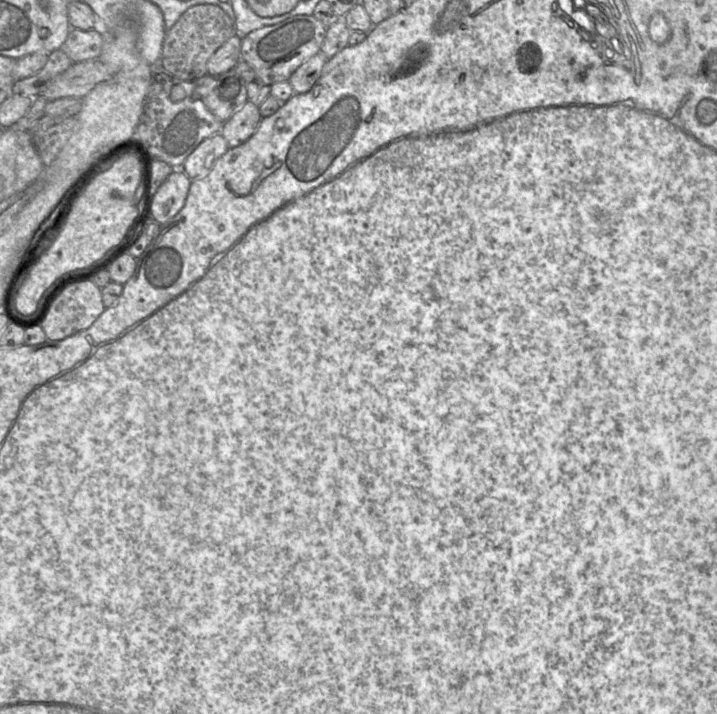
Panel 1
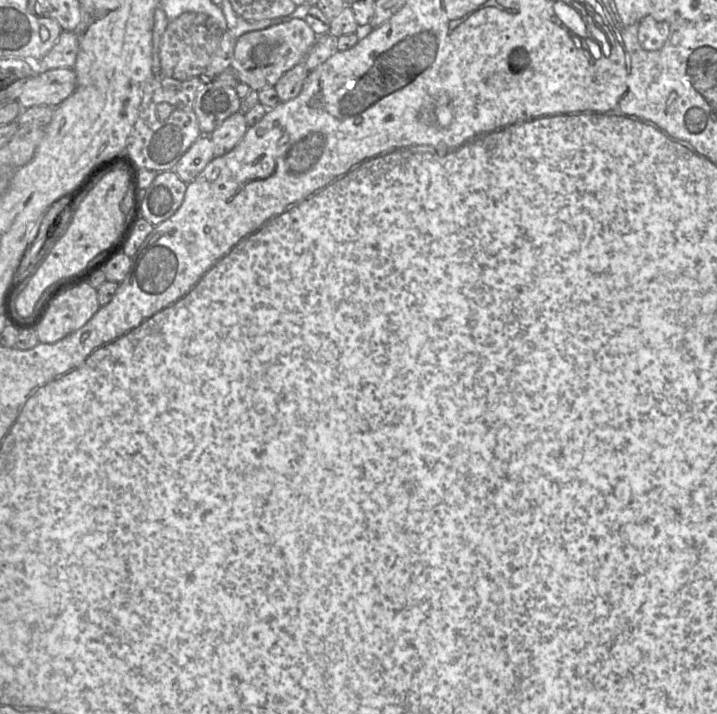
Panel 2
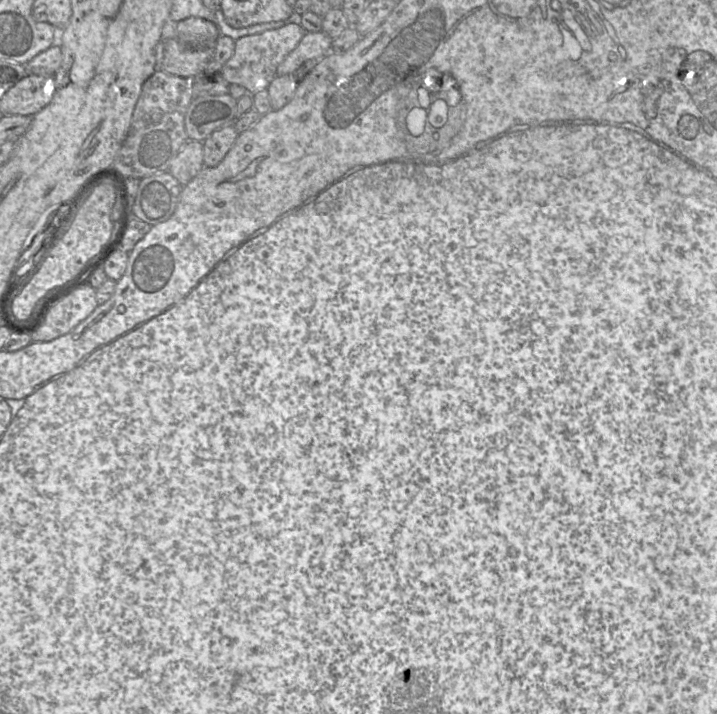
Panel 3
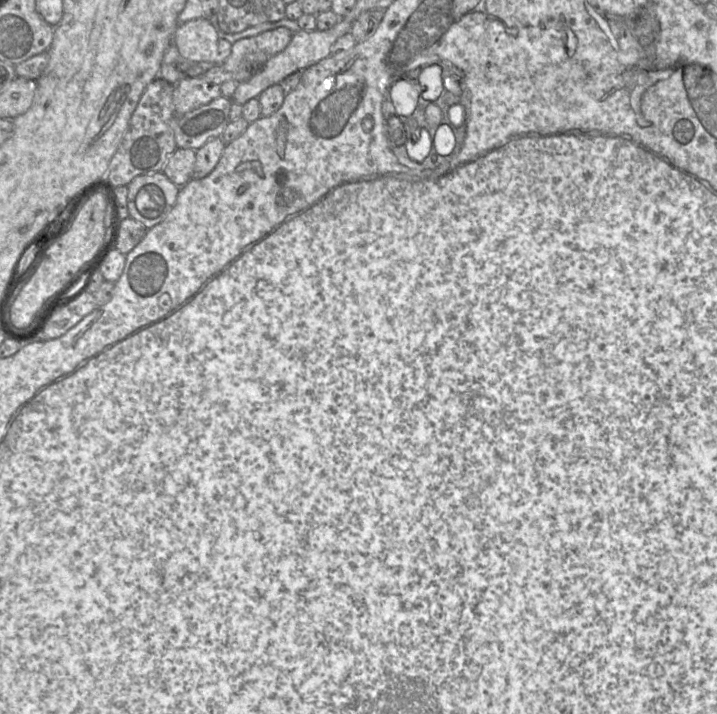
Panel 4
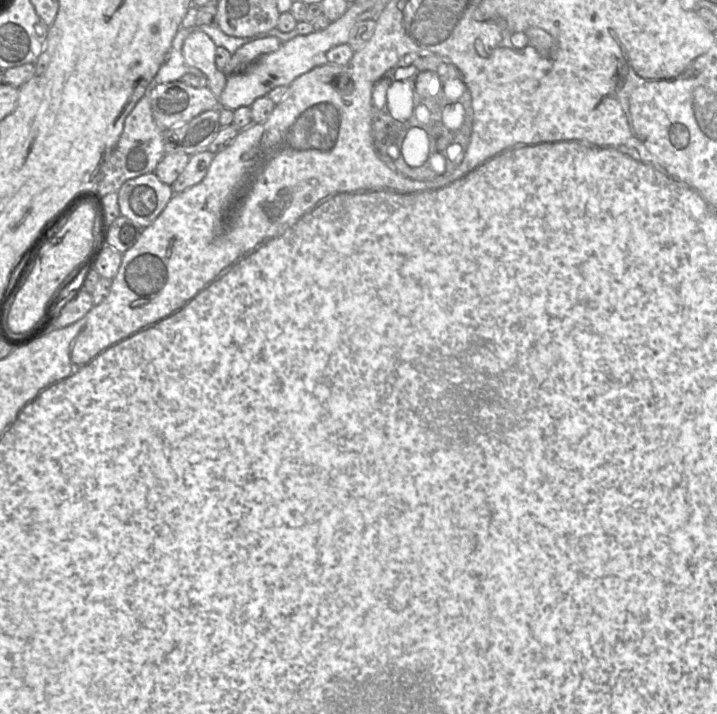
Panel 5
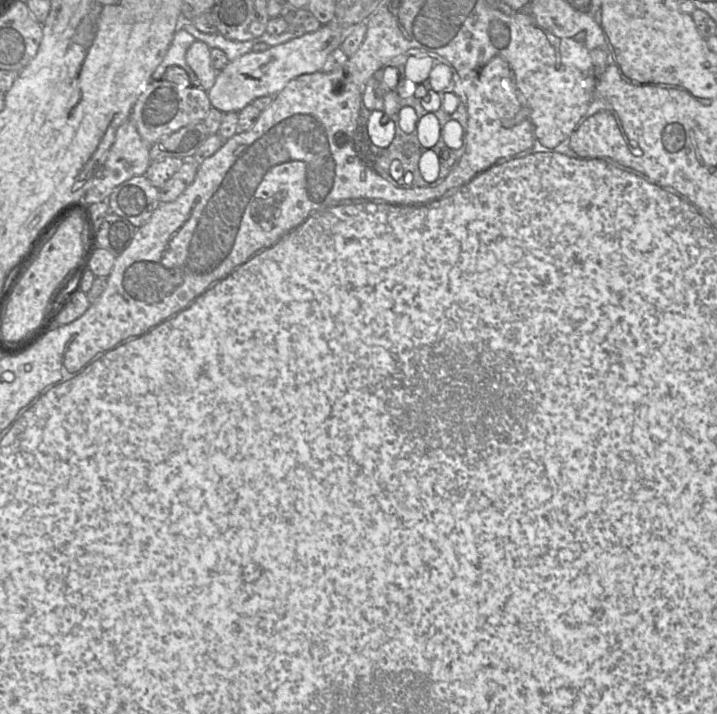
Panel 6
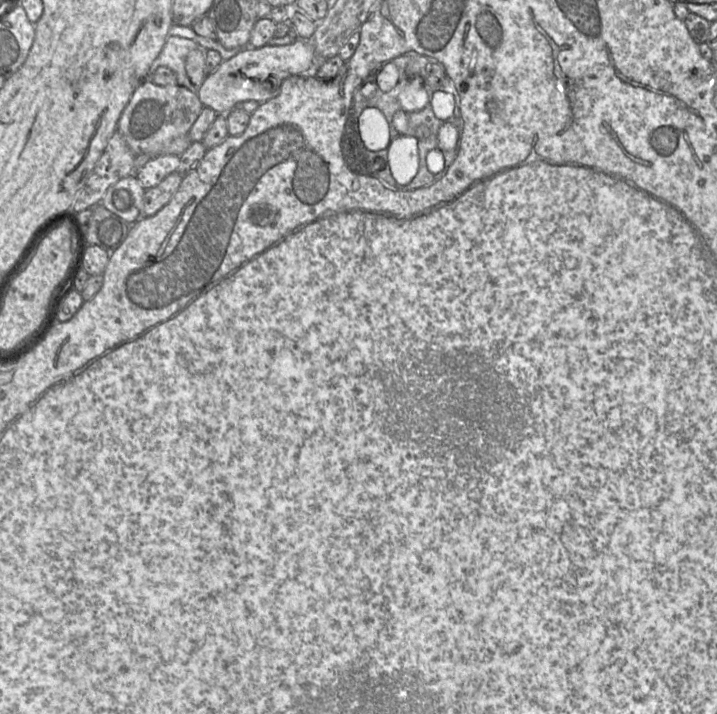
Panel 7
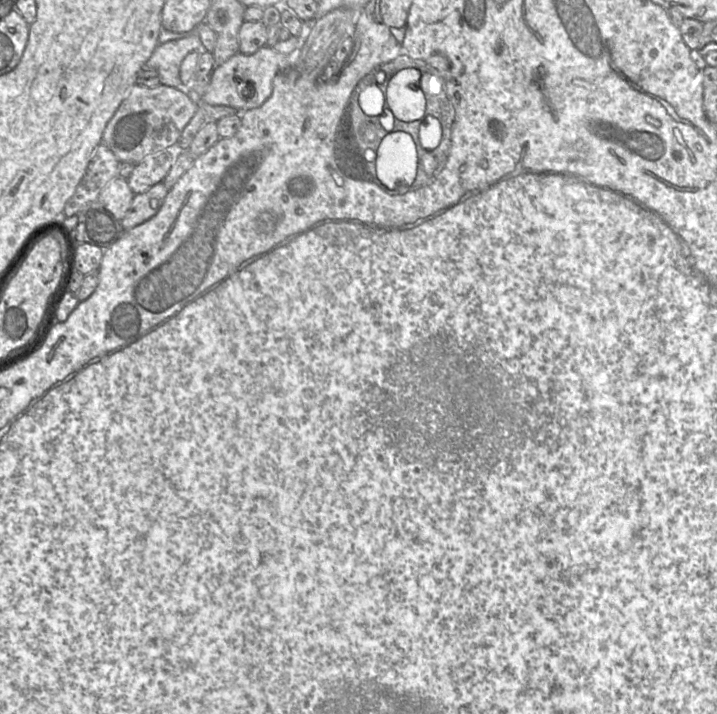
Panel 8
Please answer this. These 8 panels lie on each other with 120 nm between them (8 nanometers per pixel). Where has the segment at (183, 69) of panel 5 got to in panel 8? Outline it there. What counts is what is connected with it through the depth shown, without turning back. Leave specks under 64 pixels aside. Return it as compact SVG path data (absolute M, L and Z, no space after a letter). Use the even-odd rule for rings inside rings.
M195 31L184 38L159 43L145 66L158 72L162 85L176 88L189 95L190 87L180 79L180 66L186 55L192 51L205 51Z

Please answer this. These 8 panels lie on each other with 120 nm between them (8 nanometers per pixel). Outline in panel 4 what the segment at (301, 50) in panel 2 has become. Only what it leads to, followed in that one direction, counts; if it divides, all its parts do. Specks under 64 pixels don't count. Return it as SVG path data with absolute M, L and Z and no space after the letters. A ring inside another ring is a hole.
M278 27L258 35L240 39L232 44L232 52L223 62L214 65L200 77L221 85L230 80L244 82L256 74L265 63L282 52L290 43L293 32Z

